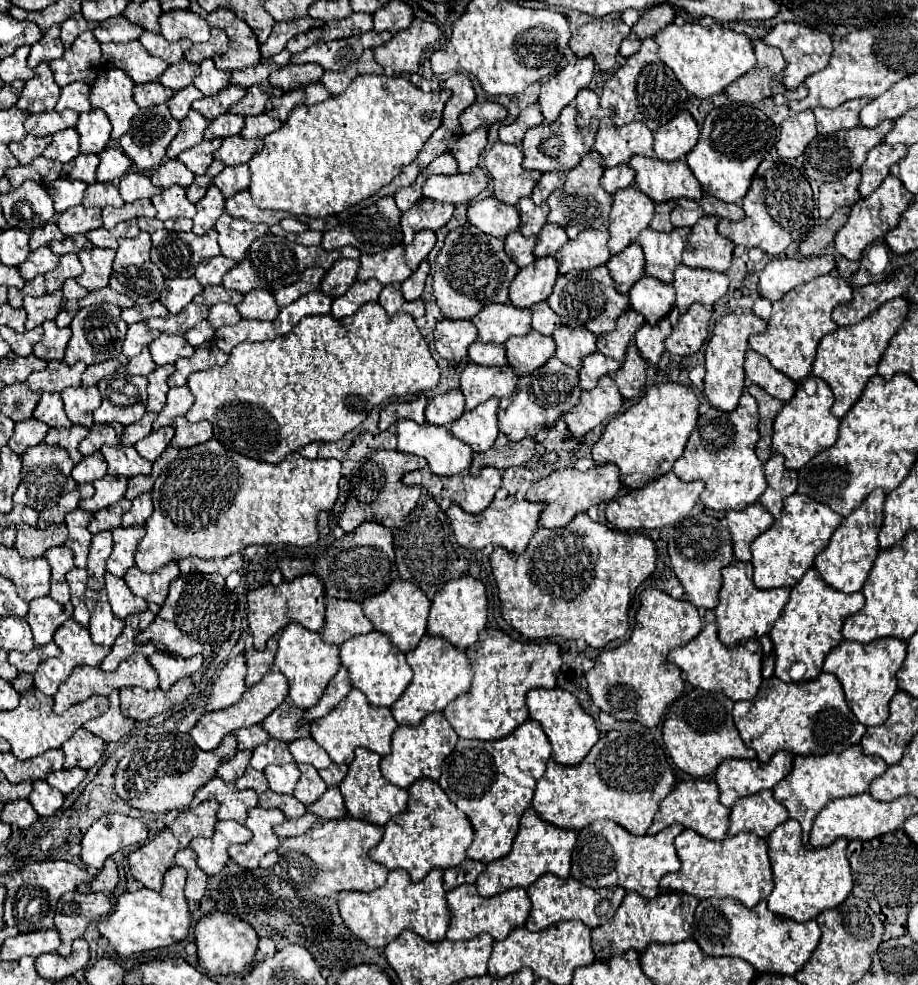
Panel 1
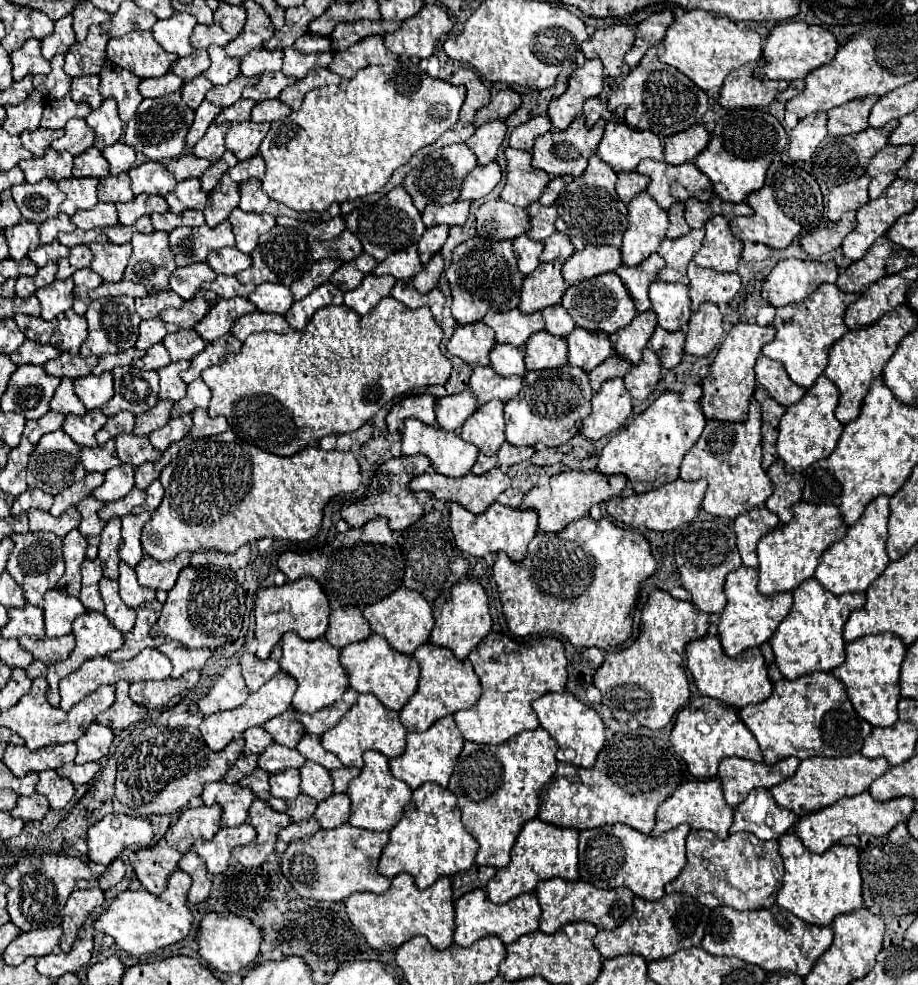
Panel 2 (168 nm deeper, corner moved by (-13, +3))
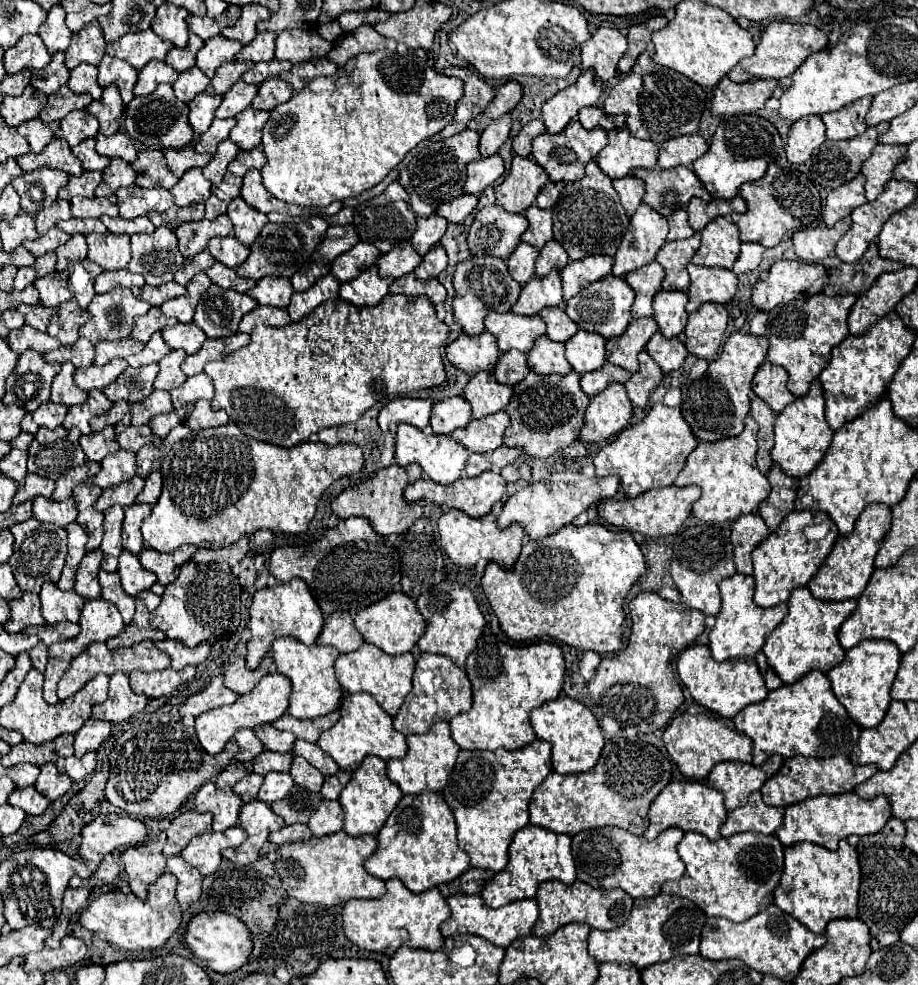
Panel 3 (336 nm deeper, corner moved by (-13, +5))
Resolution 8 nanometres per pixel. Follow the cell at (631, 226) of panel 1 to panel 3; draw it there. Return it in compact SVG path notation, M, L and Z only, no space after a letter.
M639 204L631 216L629 232L623 236L619 252L615 254L613 274L625 276L655 260L657 250L667 238L667 220L657 214L651 206Z

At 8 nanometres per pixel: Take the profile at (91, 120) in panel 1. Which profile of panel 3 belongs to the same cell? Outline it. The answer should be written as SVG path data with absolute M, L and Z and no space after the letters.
M107 86L101 100L93 100L87 106L87 112L99 120L99 134L113 136L119 130L123 118L123 100L117 86Z

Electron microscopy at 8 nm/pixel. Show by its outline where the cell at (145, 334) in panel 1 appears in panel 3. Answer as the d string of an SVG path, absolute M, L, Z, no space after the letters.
M151 308L149 314L145 314L143 318L139 318L139 322L135 322L135 330L131 332L131 336L133 336L137 342L143 342L143 344L145 344L145 342L149 342L149 338L151 338L155 332L163 330L165 326L171 326L171 322L173 322L173 320L165 318L159 308Z

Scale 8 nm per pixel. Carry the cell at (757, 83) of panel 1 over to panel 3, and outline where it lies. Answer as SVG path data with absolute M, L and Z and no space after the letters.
M725 76L713 90L711 114L729 116L729 114L747 114L747 112L759 110L773 96L773 90L777 86L779 86L779 82L773 78L737 84L729 76Z

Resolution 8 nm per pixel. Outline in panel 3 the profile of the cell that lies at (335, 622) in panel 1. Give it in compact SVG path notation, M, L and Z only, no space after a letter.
M337 610L325 618L323 632L319 634L317 642L325 646L335 646L339 652L347 654L357 650L365 640L361 632L355 628L351 614L345 610Z

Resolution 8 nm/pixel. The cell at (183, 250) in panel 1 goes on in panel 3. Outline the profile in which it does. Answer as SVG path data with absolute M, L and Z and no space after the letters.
M223 214L215 220L199 220L199 222L185 222L181 224L175 234L177 234L177 240L179 240L179 250L185 258L193 258L197 256L199 252L205 250L207 242L213 238L213 236L229 236L233 232L233 226L231 226L231 220Z

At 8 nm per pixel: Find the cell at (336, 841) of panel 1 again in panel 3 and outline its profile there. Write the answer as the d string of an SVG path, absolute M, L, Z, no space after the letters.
M335 832L327 836L313 836L311 840L291 842L277 848L275 870L283 882L287 894L307 904L341 906L351 898L379 898L385 894L385 882L367 874L363 862L377 850L377 838L373 834L349 836L347 832Z

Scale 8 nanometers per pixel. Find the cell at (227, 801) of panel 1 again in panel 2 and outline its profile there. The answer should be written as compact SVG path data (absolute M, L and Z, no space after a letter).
M225 780L207 784L203 788L201 798L205 806L221 806L223 826L241 826L243 822L247 822L249 806L255 800L255 796L247 788L241 788L239 784L227 784Z

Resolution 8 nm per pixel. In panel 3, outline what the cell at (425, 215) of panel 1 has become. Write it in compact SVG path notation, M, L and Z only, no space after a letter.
M463 194L451 202L445 202L443 206L439 206L437 214L447 218L449 222L453 224L461 224L477 206L477 196L471 196L471 194Z

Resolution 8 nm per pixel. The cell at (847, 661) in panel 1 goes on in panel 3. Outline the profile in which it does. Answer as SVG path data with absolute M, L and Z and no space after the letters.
M863 640L851 650L847 650L845 660L835 666L833 670L827 672L827 678L831 682L831 688L837 696L837 700L847 708L851 718L861 726L861 728L873 728L877 726L891 704L891 686L897 676L899 668L899 658L901 652L895 646L895 642L887 640Z

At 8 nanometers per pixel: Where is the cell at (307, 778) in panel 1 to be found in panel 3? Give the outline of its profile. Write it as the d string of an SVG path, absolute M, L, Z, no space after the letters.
M293 756L293 764L291 764L291 770L289 772L291 772L295 784L299 784L301 788L307 788L311 792L319 792L321 786L323 786L323 774L319 770L315 770L301 756Z

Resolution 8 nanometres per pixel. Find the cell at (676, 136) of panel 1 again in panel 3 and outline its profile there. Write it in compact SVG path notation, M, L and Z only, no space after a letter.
M699 134L677 136L659 146L659 168L673 168L673 166L691 166L699 156L707 152L707 142Z

